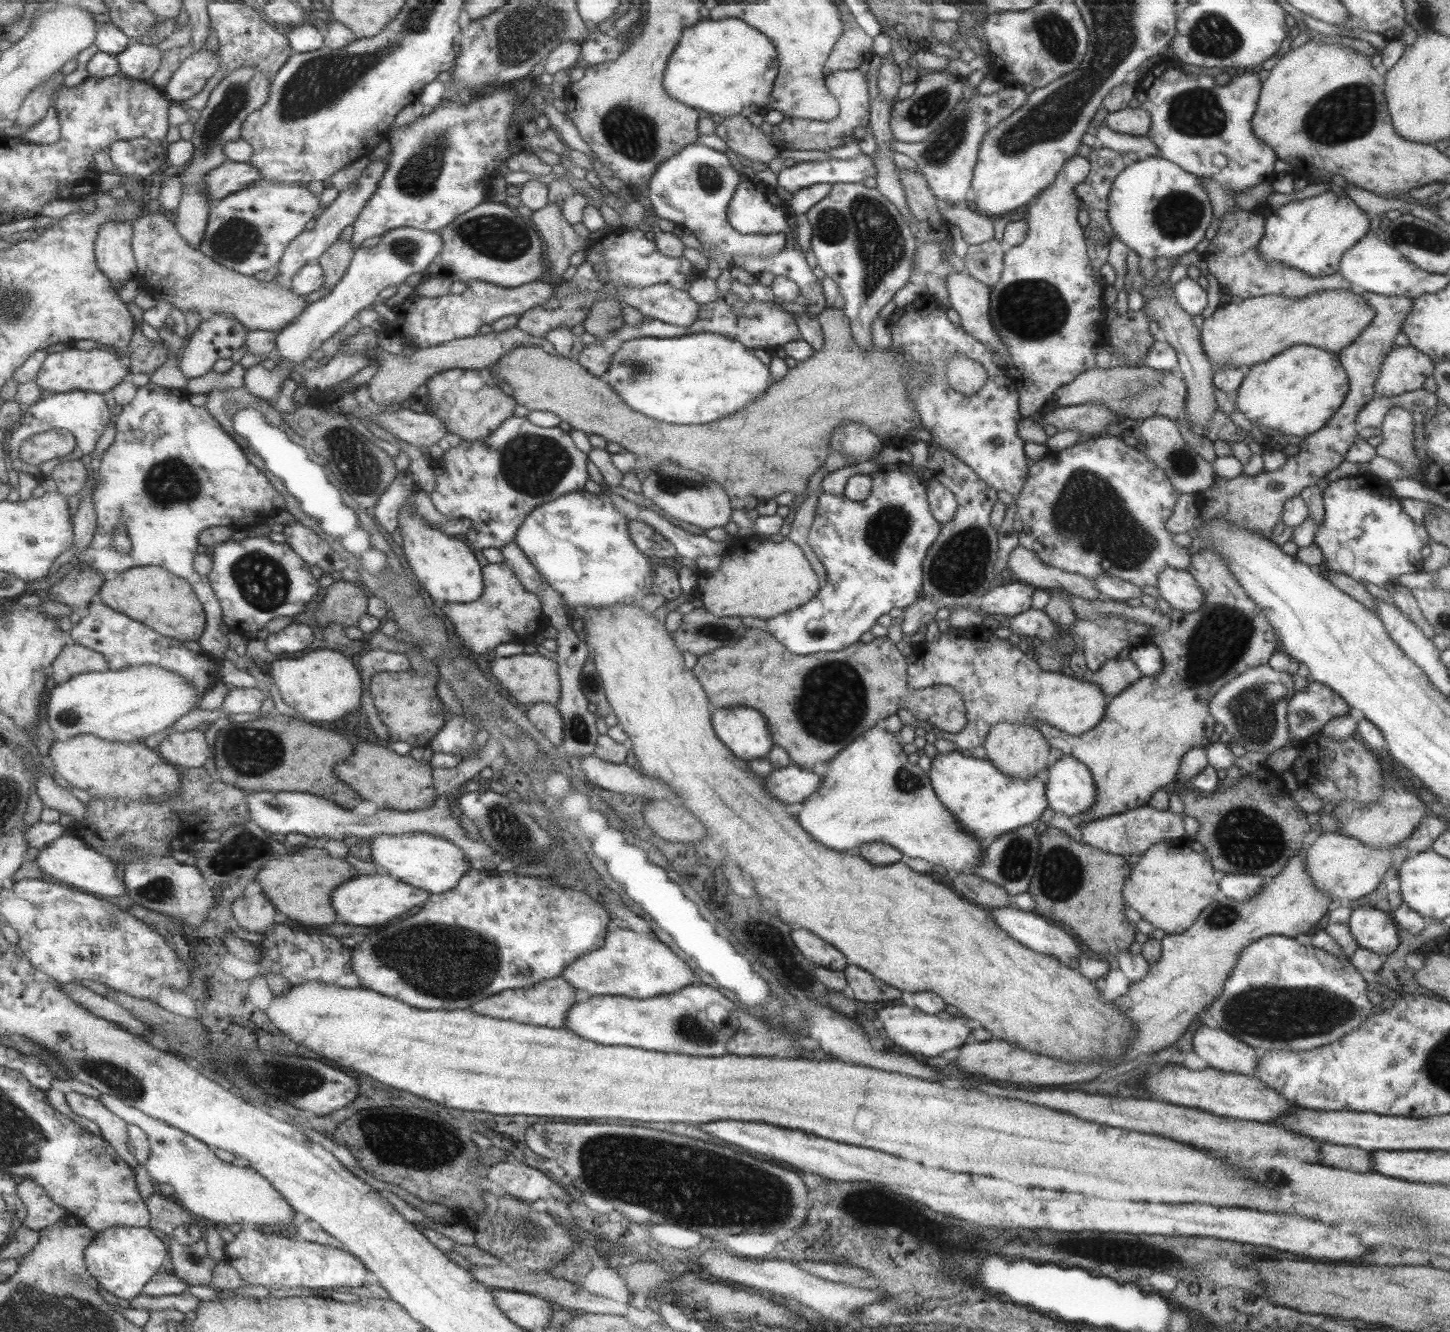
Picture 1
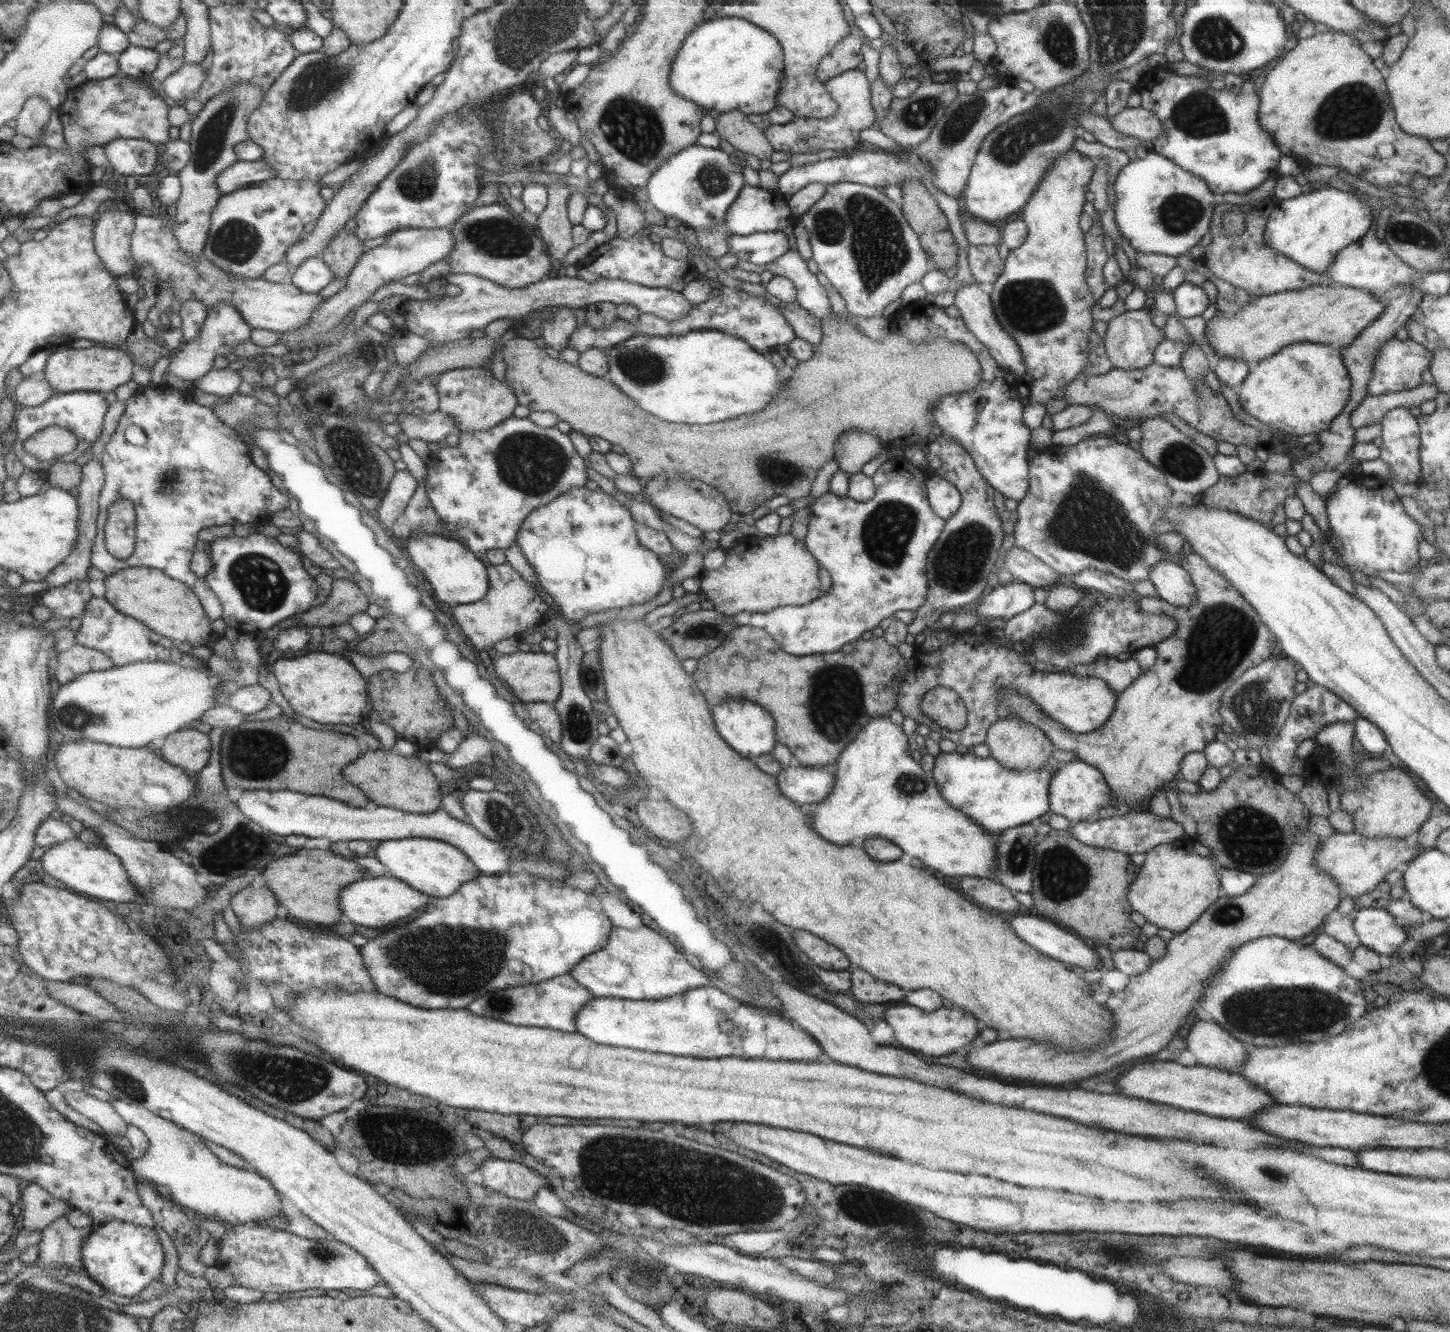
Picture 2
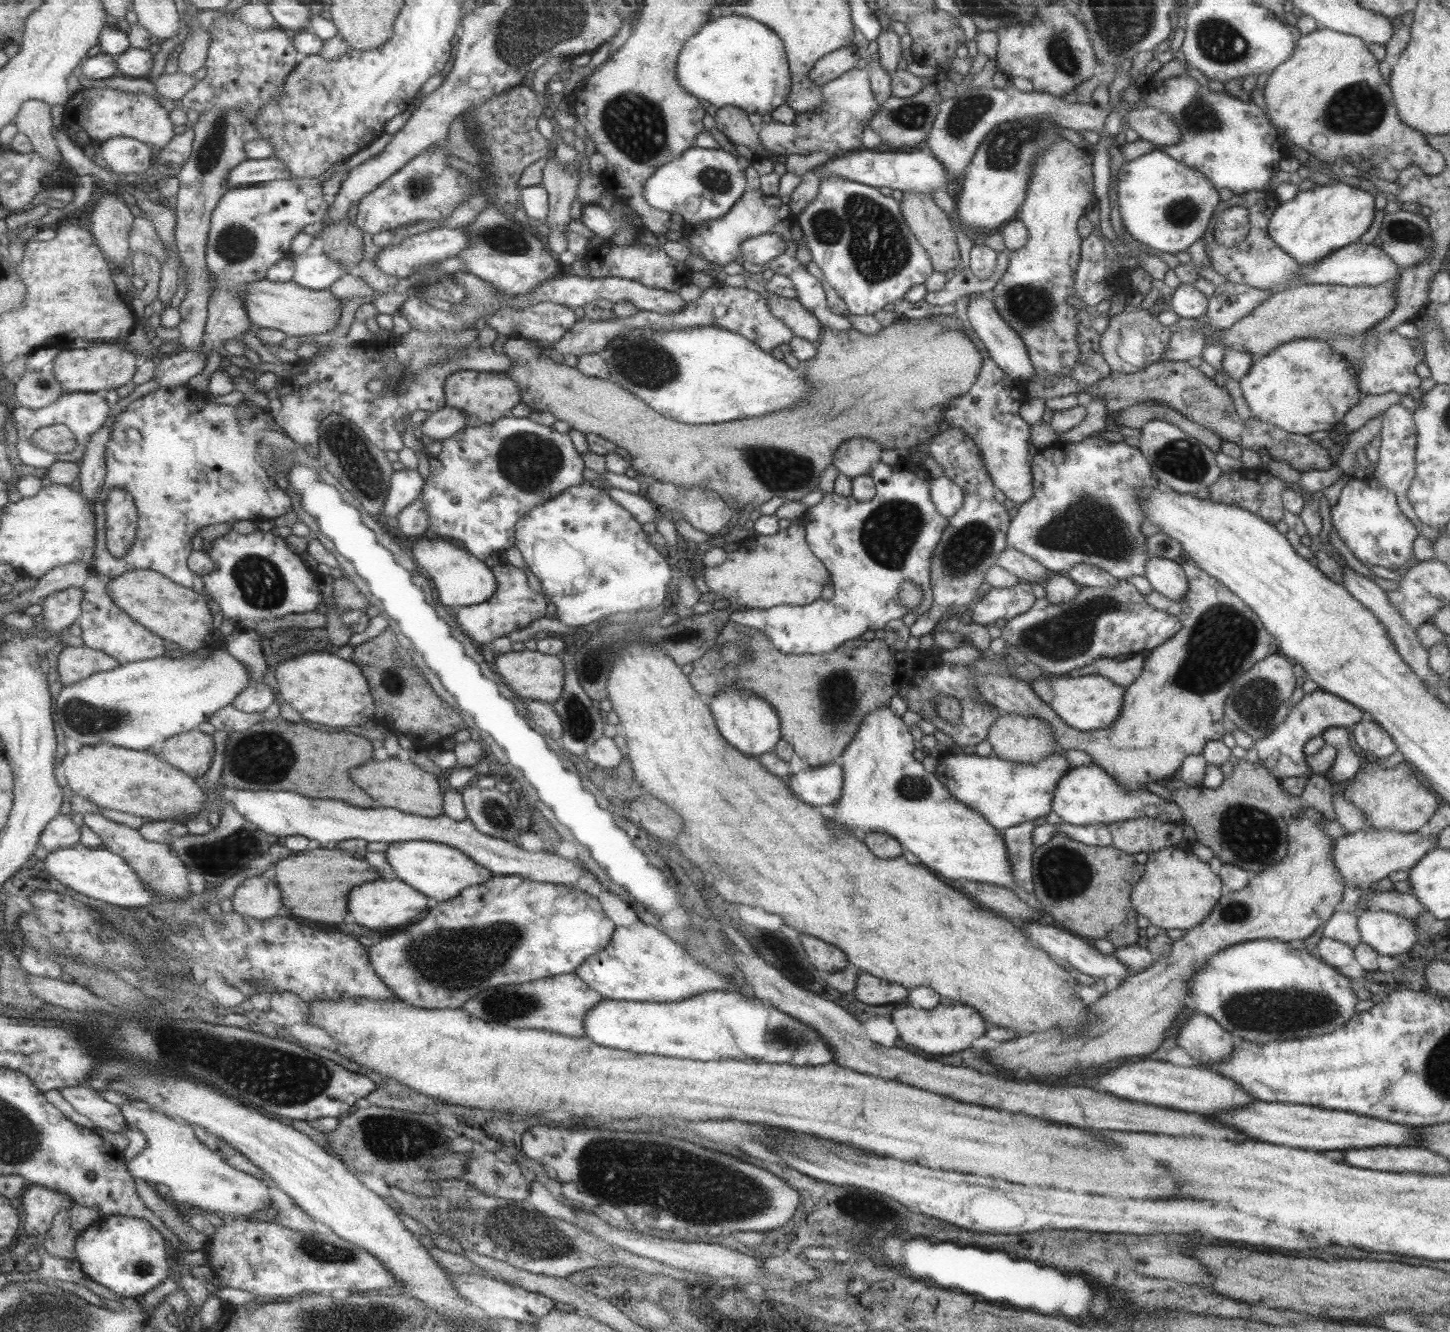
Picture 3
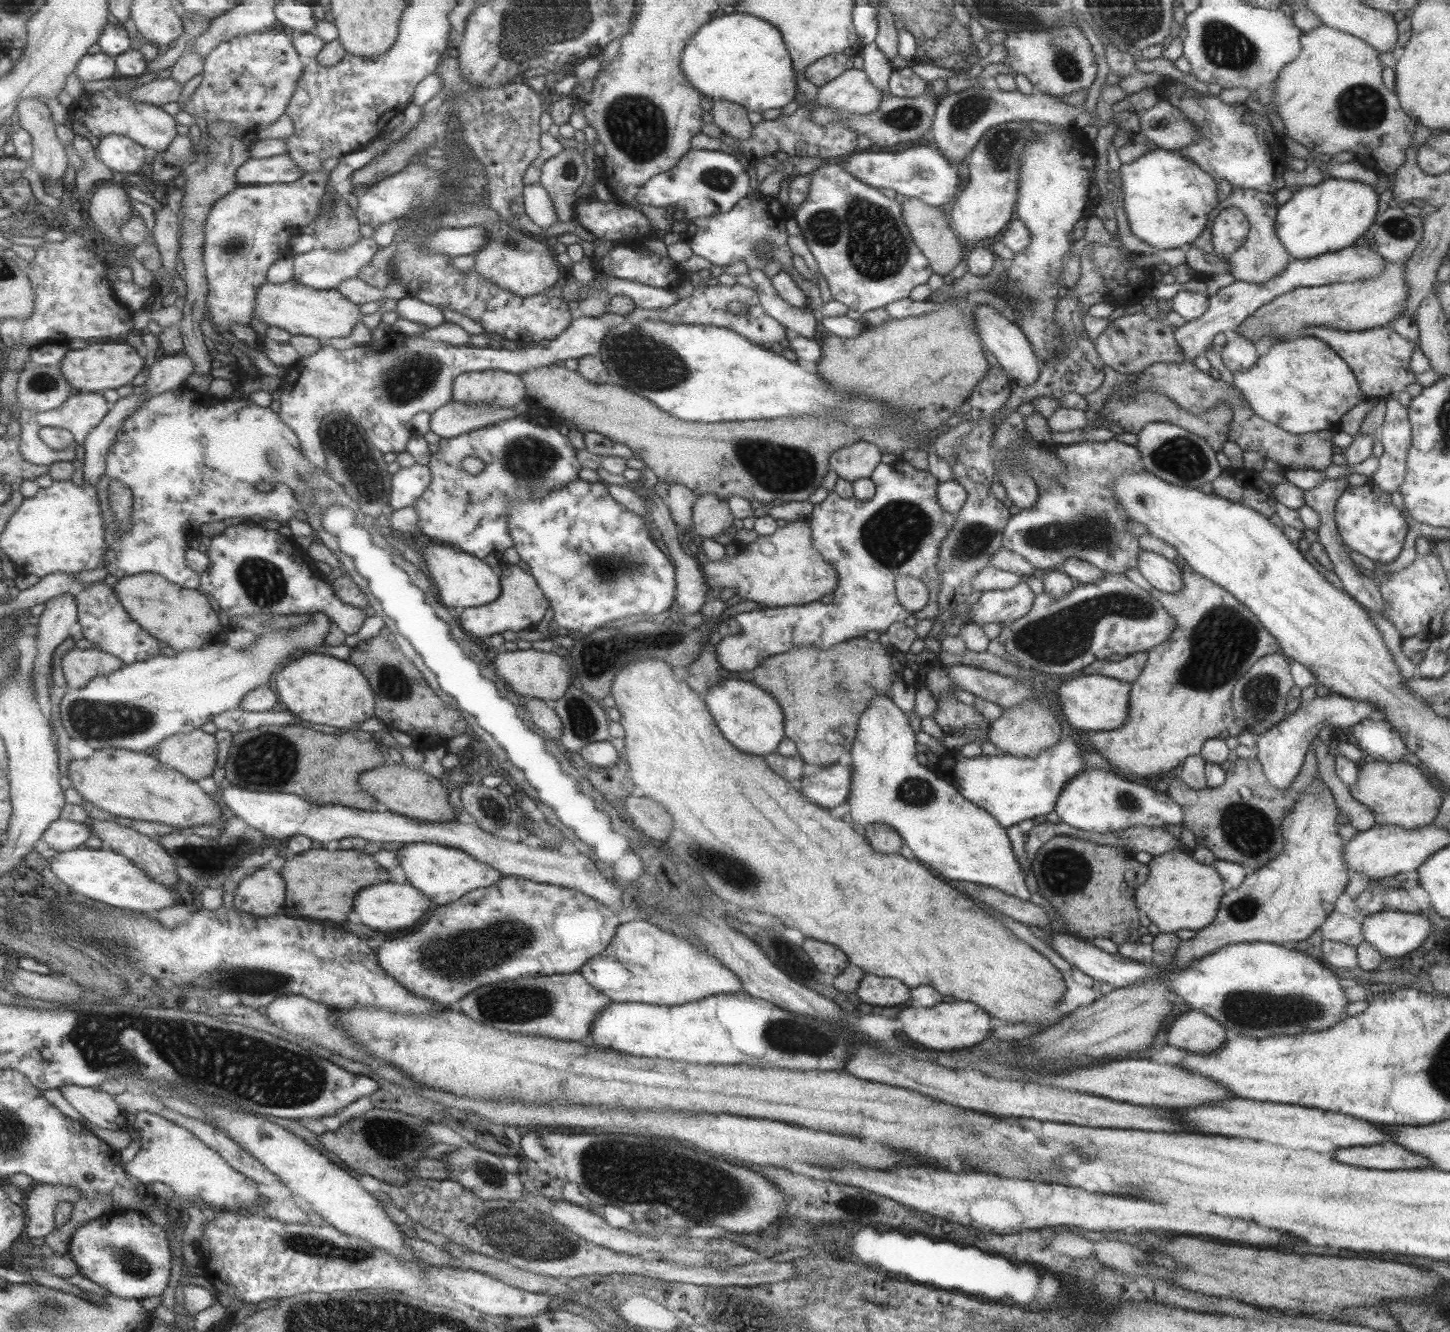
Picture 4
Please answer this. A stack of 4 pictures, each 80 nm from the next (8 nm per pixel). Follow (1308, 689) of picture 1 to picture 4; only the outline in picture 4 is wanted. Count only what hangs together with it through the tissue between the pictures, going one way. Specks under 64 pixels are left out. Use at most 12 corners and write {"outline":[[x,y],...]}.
{"outline":[[1325,695],[1256,736],[1267,784],[1288,789],[1315,735],[1378,716],[1373,702]]}

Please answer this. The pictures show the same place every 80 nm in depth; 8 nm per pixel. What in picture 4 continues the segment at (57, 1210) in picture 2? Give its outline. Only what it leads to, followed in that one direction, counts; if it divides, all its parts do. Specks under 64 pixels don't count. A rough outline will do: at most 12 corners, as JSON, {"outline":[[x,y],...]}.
{"outline":[[38,1184],[23,1201],[30,1239],[57,1229],[60,1202],[79,1202],[78,1188]]}

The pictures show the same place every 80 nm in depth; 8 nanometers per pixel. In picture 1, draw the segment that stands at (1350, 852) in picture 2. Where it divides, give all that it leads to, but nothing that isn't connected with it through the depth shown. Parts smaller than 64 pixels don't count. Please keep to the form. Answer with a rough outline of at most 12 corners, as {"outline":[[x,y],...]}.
{"outline":[[1338,832],[1303,850],[1317,890],[1345,904],[1373,892],[1392,849]]}

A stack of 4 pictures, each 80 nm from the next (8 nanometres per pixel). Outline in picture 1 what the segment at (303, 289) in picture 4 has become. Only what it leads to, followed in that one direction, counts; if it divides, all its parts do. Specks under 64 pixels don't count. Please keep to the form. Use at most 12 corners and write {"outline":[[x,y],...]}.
{"outline":[[175,218],[134,223],[138,275],[202,322],[279,332],[309,304],[191,246]]}

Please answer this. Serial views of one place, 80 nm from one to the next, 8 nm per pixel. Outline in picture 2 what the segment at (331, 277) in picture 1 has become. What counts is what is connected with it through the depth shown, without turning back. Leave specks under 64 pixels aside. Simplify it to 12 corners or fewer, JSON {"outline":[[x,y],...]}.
{"outline":[[343,229],[321,257],[343,279],[368,250],[355,231]]}

